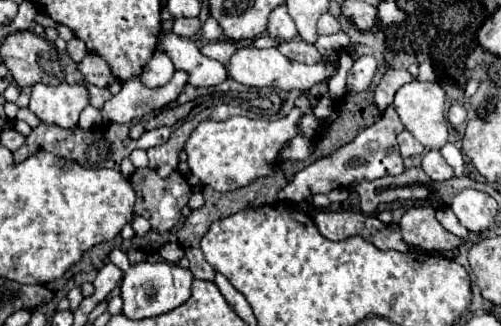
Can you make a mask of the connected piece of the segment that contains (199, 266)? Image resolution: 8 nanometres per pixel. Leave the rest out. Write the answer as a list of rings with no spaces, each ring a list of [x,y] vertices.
[[[185,249],[185,255],[191,263],[189,269],[191,269],[195,279],[203,279],[203,281],[213,281],[215,279],[215,269],[205,261],[201,249]]]

